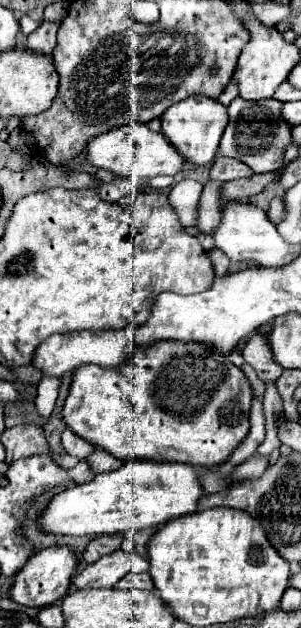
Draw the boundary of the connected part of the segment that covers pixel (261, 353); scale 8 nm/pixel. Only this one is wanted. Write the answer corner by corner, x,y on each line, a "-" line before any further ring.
263,334
251,336
241,354
243,354
245,362
253,366
253,370
257,372
257,376
263,382
275,384
279,380
283,368
271,358
271,348
267,344
267,336
263,336

